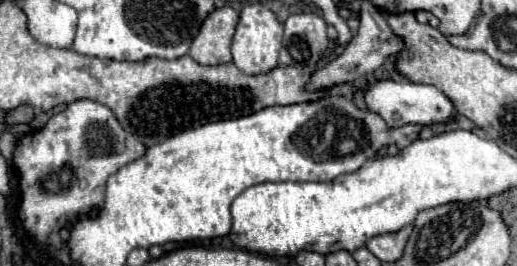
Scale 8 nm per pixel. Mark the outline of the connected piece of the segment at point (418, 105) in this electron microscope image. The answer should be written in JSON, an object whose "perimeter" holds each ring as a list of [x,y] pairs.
{"perimeter":[[[395,79],[375,81],[375,83],[367,85],[365,101],[367,101],[367,107],[371,111],[379,113],[391,129],[397,129],[407,123],[419,125],[419,127],[437,125],[437,123],[453,123],[455,115],[457,115],[453,101],[449,101],[449,97],[445,97],[437,87],[417,85],[411,81],[395,81]]]}

